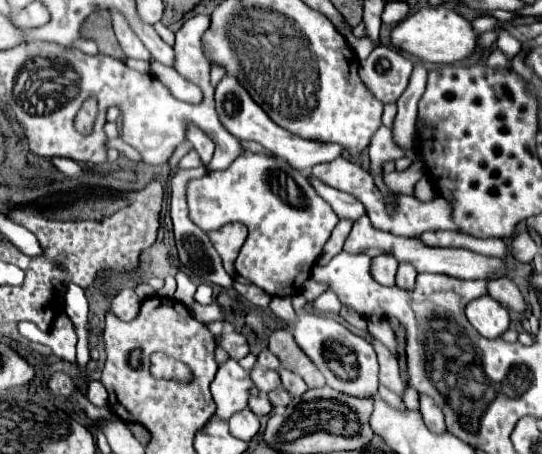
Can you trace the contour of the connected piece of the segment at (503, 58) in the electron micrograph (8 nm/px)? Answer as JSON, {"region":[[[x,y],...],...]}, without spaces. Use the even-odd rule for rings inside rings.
{"region":[[[494,48],[492,50],[492,54],[488,56],[488,60],[486,60],[486,64],[490,66],[490,68],[506,68],[508,66],[508,56],[500,50],[500,48]]]}

